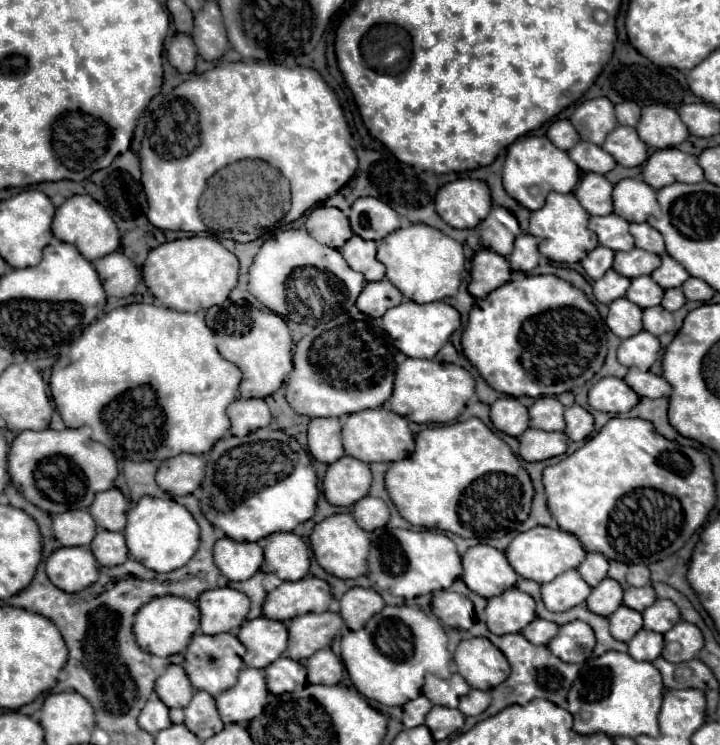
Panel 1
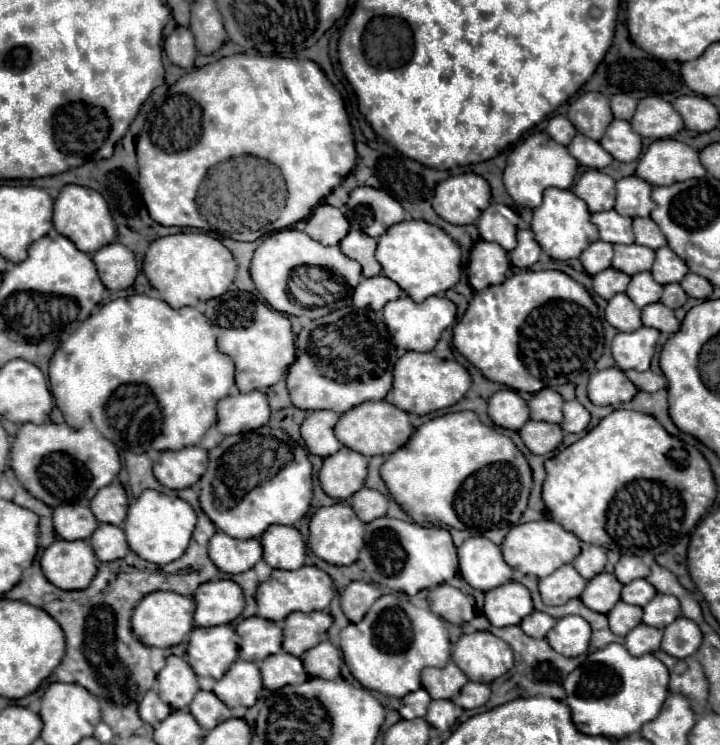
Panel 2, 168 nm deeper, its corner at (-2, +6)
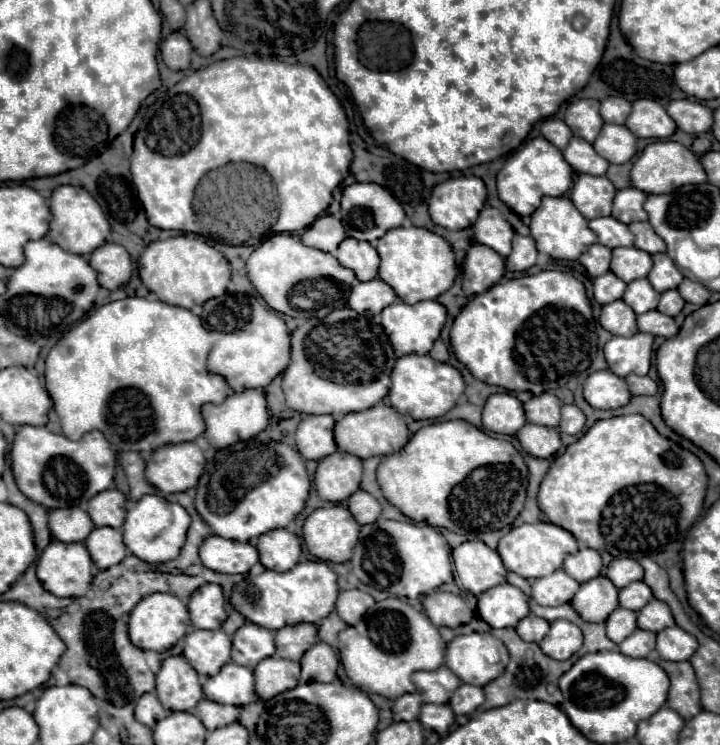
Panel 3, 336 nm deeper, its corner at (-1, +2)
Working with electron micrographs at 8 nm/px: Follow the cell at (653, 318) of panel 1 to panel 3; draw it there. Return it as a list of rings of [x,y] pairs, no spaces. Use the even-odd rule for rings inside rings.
[[[647,311],[637,317],[637,323],[639,323],[639,331],[651,333],[651,335],[661,335],[667,339],[677,335],[677,331],[679,331],[673,317],[663,315],[661,311]]]

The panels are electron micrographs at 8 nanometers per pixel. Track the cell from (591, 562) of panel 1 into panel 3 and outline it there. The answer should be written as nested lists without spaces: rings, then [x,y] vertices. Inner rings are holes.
[[[581,547],[581,549],[577,551],[577,555],[569,555],[569,559],[565,559],[563,569],[565,569],[573,579],[577,579],[579,583],[585,583],[585,581],[589,581],[589,579],[595,579],[595,577],[601,573],[603,561],[601,561],[601,555],[599,555],[595,549]]]

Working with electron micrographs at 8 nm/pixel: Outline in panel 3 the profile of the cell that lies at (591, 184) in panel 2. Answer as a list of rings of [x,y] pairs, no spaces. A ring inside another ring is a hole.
[[[579,175],[571,191],[571,201],[583,213],[583,217],[597,219],[611,215],[615,191],[617,189],[607,177]]]

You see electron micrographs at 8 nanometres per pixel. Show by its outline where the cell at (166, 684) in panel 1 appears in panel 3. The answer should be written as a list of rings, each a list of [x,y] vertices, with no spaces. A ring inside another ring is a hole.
[[[183,655],[163,661],[157,673],[157,697],[167,711],[191,711],[203,699],[201,679]]]

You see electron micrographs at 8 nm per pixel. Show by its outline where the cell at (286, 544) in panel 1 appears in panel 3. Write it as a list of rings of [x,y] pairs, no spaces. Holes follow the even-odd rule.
[[[287,529],[267,531],[257,539],[261,563],[273,571],[289,571],[299,563],[301,541]]]

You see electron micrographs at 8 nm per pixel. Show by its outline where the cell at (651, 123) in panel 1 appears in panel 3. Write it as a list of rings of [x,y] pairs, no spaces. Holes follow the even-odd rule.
[[[637,99],[625,125],[643,139],[667,139],[677,131],[677,125],[669,119],[665,107],[655,99]]]

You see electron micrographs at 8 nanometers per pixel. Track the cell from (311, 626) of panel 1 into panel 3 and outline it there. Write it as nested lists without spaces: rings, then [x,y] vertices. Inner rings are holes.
[[[297,623],[275,631],[275,645],[277,657],[299,661],[301,655],[319,641],[317,625],[315,623]]]

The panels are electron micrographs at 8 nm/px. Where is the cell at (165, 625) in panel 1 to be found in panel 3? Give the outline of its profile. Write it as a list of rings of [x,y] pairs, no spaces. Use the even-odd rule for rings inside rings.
[[[151,593],[143,597],[131,611],[131,619],[129,619],[131,643],[137,645],[139,649],[153,649],[159,653],[171,649],[181,637],[187,635],[189,629],[191,629],[191,621],[189,621],[187,605],[173,593]]]

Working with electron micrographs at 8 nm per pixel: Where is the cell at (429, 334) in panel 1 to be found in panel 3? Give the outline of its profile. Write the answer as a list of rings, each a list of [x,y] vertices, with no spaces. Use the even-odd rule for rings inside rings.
[[[397,301],[381,311],[381,325],[385,327],[385,333],[389,335],[389,341],[393,343],[393,349],[399,357],[409,353],[427,355],[445,325],[445,317],[447,317],[447,311],[439,301],[419,301],[415,305]]]

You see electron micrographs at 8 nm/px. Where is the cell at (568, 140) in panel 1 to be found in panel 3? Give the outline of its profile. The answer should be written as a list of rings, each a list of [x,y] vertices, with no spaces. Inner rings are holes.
[[[547,119],[547,121],[543,121],[541,135],[545,139],[549,139],[549,143],[553,143],[557,149],[565,149],[569,139],[573,137],[569,127],[561,119]]]

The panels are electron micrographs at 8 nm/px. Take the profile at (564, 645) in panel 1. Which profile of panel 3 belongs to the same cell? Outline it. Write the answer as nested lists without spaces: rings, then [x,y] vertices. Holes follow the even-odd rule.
[[[553,621],[551,631],[545,635],[545,639],[539,643],[545,655],[557,661],[565,661],[571,655],[575,655],[583,645],[583,633],[581,629],[571,621]]]

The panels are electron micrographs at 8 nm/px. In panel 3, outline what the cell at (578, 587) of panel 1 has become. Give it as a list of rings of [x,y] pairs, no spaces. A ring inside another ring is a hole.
[[[557,569],[553,575],[549,577],[541,577],[533,581],[533,599],[539,605],[545,607],[557,607],[563,603],[569,603],[573,599],[573,595],[577,593],[579,583],[569,577],[563,569]]]

